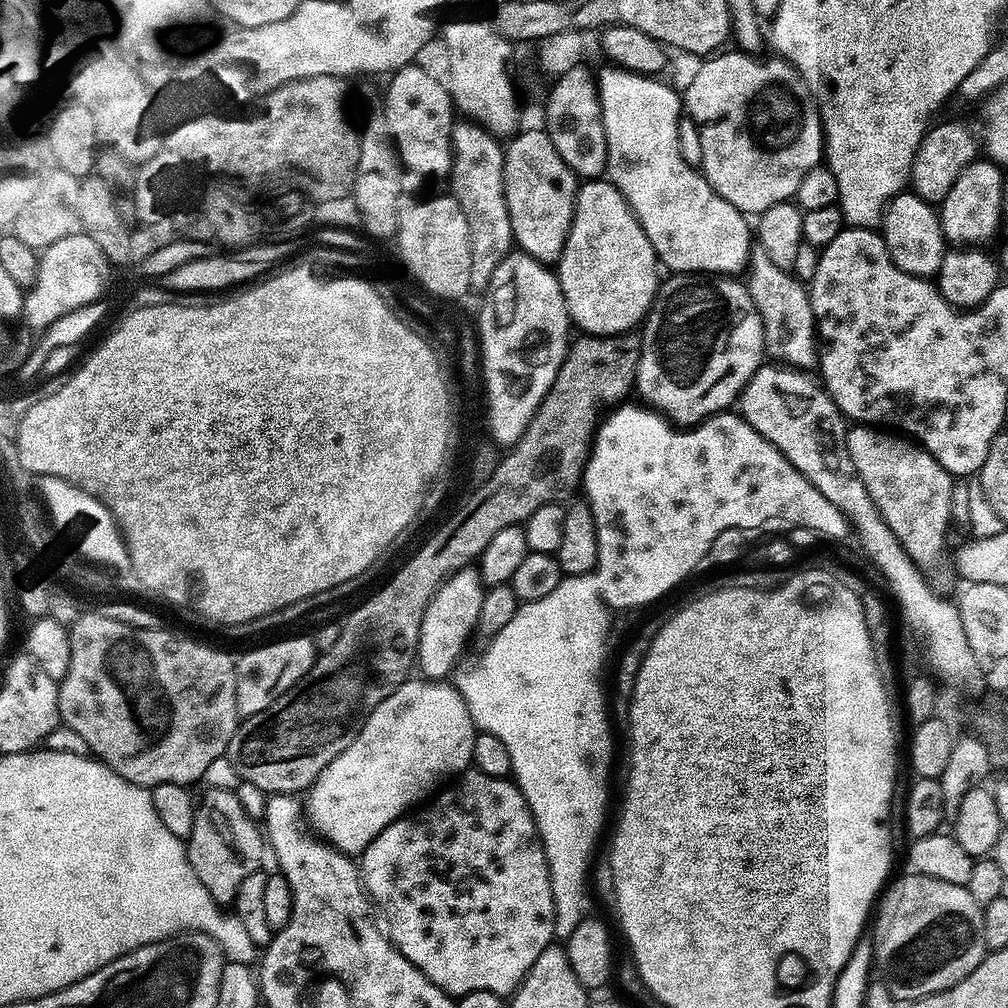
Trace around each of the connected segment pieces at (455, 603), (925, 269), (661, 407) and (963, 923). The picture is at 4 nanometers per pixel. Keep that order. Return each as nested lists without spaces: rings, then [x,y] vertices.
[[[472,566],[459,568],[440,585],[428,604],[420,631],[418,672],[420,668],[421,677],[440,682],[457,671],[456,663],[459,662],[460,655],[463,654],[464,647],[468,644],[468,639],[474,636],[474,629],[478,622],[478,610],[482,610],[482,598],[485,591],[486,585],[481,580],[479,571]]]
[[[905,190],[893,196],[882,213],[882,235],[890,258],[906,274],[932,278],[937,275],[946,251],[939,211],[929,201]]]
[[[668,278],[672,280],[663,281],[662,287],[657,291],[656,301],[652,303],[646,317],[646,323],[643,325],[642,343],[640,345],[640,360],[637,362],[636,376],[634,383],[634,392],[640,396],[647,407],[663,414],[671,423],[677,426],[695,426],[702,421],[707,420],[709,416],[719,416],[721,412],[729,411],[739,401],[741,392],[748,384],[748,379],[762,366],[766,353],[763,340],[762,318],[755,308],[755,302],[751,300],[747,287],[740,284],[736,278],[704,278],[701,284],[688,284],[684,288],[683,279]]]
[[[907,875],[896,881],[893,879],[883,889],[870,928],[870,936],[872,932],[876,939],[879,979],[897,1002],[921,1000],[953,988],[962,982],[962,978],[969,976],[986,955],[982,908],[974,902],[967,887]]]

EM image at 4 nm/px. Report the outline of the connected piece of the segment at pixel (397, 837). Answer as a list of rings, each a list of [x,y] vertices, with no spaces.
[[[468,770],[448,787],[445,787],[427,806],[421,807],[415,814],[401,816],[399,820],[386,826],[386,830],[382,830],[373,838],[370,846],[365,848],[358,857],[362,883],[371,903],[375,907],[377,904],[384,911],[384,916],[388,919],[387,931],[390,933],[392,943],[431,984],[437,984],[442,991],[453,998],[465,996],[466,993],[474,990],[490,990],[494,994],[508,998],[519,988],[524,975],[531,970],[534,962],[538,962],[538,954],[542,954],[542,950],[549,948],[554,940],[556,915],[554,898],[550,890],[548,860],[544,857],[544,847],[540,845],[540,834],[536,831],[530,806],[511,779]]]

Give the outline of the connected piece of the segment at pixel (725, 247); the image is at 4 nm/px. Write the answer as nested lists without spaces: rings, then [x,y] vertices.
[[[607,66],[595,77],[596,93],[600,96],[600,117],[602,118],[602,126],[606,134],[606,150],[608,151],[608,166],[606,169],[607,179],[624,196],[624,201],[632,207],[632,212],[636,215],[636,220],[642,226],[642,230],[646,230],[646,238],[650,238],[650,246],[654,246],[656,251],[656,259],[661,265],[664,264],[669,268],[669,273],[684,274],[680,272],[704,272],[700,274],[740,274],[745,271],[749,262],[749,253],[754,248],[754,236],[748,233],[748,224],[745,213],[740,212],[730,202],[726,202],[726,198],[722,198],[714,191],[711,184],[704,179],[703,175],[695,167],[684,161],[684,156],[680,153],[680,112],[682,116],[682,96],[678,91],[675,92],[668,84],[663,84],[660,78],[651,76],[639,76],[636,72],[627,72],[625,68],[617,68],[615,66]]]

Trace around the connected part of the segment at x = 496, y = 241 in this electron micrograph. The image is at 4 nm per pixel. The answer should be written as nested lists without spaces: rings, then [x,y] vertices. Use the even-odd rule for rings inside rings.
[[[457,123],[452,129],[450,192],[462,206],[470,226],[470,278],[473,285],[487,286],[492,272],[498,270],[498,262],[502,262],[502,258],[506,258],[514,248],[510,214],[504,193],[504,148],[501,141],[481,124],[463,123]]]

